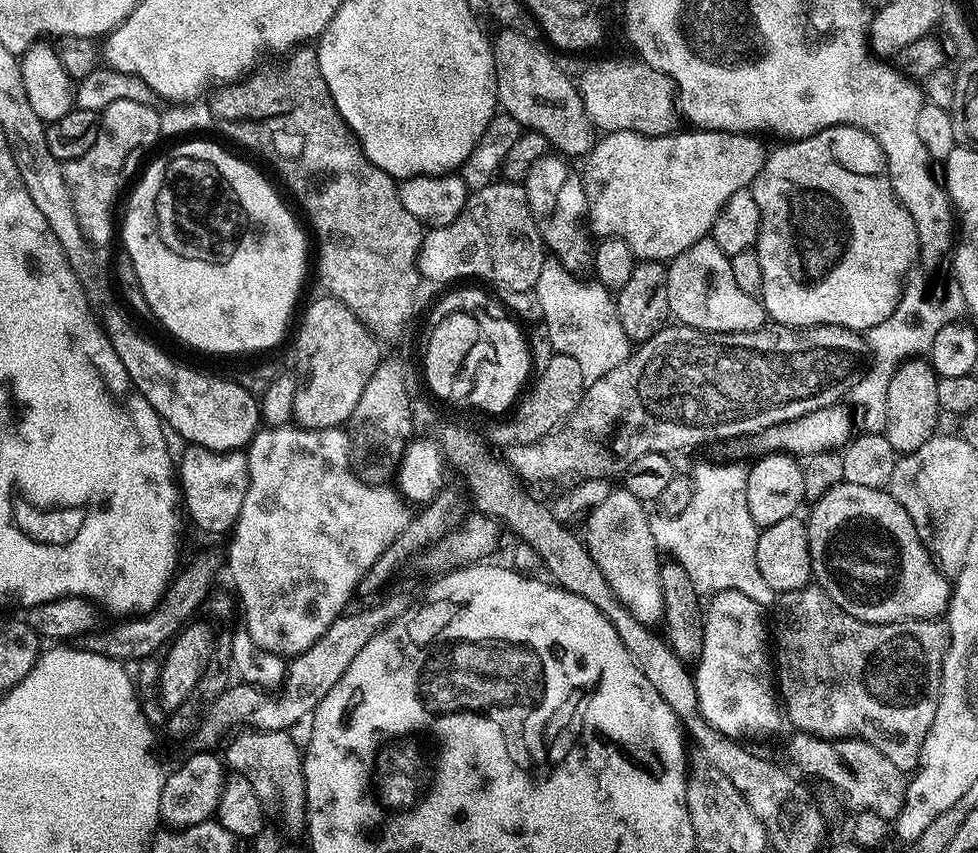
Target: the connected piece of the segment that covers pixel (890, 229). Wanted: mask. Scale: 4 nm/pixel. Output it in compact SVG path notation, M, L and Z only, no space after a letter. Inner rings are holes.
M836 124L832 128L823 128L812 136L802 136L791 142L784 142L781 148L767 153L764 169L756 175L756 181L750 185L754 194L754 202L758 202L760 211L760 233L756 239L754 250L758 254L758 263L762 266L762 290L759 299L764 305L764 311L769 321L784 324L787 328L809 328L815 324L837 324L843 328L851 328L860 334L865 330L878 326L898 306L900 293L906 277L913 271L912 263L918 260L920 243L914 226L914 218L904 205L897 200L892 182L888 178L888 167L884 161L878 142L870 134L850 124Z

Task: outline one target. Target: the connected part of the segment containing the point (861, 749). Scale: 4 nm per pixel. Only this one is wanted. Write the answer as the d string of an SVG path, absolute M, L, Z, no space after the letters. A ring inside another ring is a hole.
M797 731L788 744L788 756L808 776L817 776L840 795L853 813L873 812L883 820L895 821L904 801L905 773L886 754L859 738L825 738Z

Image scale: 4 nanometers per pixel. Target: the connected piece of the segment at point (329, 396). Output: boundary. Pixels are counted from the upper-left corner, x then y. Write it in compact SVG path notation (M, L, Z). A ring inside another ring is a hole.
M327 294L321 295L321 300L316 300L304 312L304 317L300 320L300 329L296 332L296 368L295 375L298 377L296 394L294 398L294 420L301 428L339 428L347 425L354 414L354 406L358 406L358 398L362 398L362 390L366 390L366 382L370 382L370 374L380 365L382 359L381 341L372 335L371 330L360 321L352 309L347 308L340 300L335 300Z

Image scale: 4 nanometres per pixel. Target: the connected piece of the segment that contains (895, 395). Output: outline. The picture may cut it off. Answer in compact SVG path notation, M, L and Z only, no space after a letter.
M905 358L896 365L894 374L890 378L890 384L886 386L886 426L882 433L894 446L897 454L916 452L917 449L925 447L936 428L936 423L942 419L942 413L938 406L938 377L931 363L924 358Z

